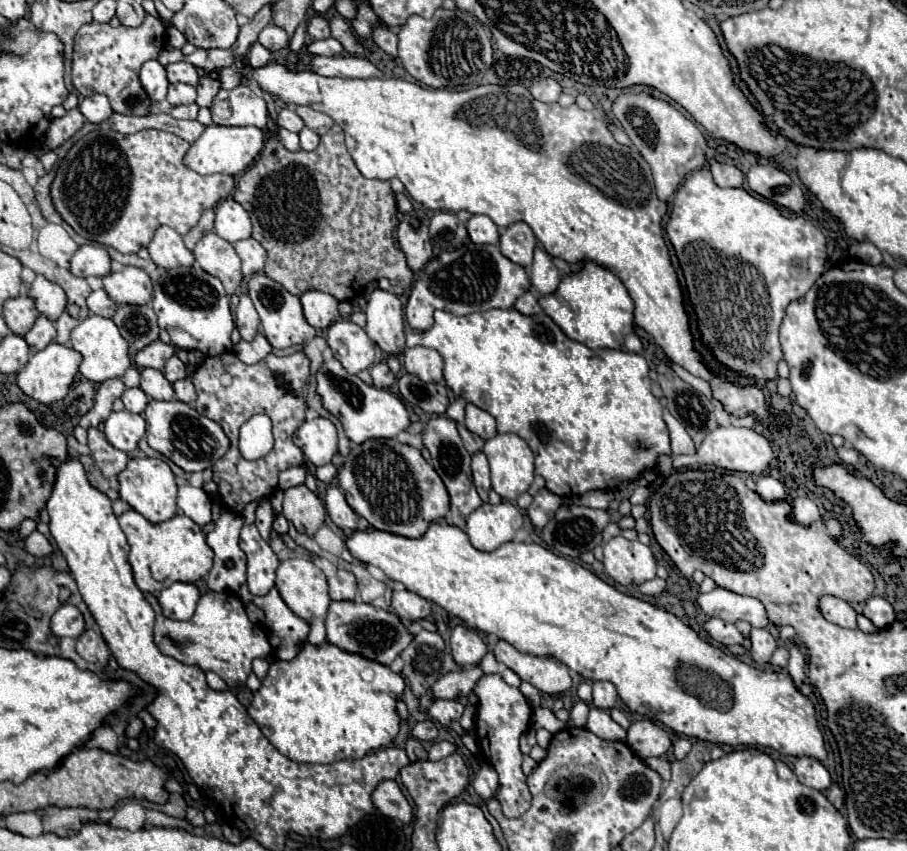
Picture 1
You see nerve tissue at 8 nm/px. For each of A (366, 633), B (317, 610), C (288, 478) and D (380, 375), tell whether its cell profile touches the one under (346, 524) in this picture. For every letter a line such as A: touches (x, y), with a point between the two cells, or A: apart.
A: apart
B: apart
C: apart
D: apart

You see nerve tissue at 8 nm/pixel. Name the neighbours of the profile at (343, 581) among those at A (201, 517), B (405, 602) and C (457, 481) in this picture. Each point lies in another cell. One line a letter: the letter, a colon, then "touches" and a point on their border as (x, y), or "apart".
A: apart
B: apart
C: apart

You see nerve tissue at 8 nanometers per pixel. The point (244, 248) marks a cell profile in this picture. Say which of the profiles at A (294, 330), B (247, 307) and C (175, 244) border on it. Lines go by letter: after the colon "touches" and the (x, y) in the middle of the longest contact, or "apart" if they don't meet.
A: touches (253, 274)
B: apart
C: apart

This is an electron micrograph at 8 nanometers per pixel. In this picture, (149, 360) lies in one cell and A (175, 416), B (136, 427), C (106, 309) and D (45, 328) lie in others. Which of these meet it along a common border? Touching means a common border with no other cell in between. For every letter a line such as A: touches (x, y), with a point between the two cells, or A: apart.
A: apart
B: apart
C: apart
D: apart

